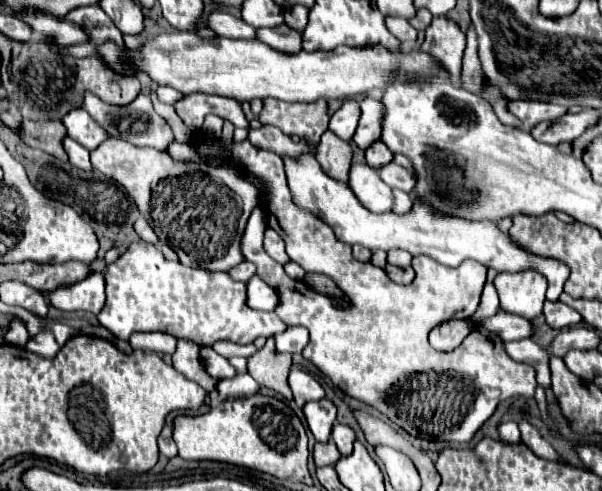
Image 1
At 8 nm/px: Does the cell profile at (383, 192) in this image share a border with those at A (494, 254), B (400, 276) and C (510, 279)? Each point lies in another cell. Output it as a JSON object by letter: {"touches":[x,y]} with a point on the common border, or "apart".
{"A":{"touches":[362,203]},"B":"apart","C":"apart"}

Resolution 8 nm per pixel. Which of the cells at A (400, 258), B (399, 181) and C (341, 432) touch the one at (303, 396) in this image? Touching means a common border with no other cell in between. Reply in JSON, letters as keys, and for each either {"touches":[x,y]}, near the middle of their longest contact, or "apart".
{"A":"apart","B":"apart","C":"apart"}

